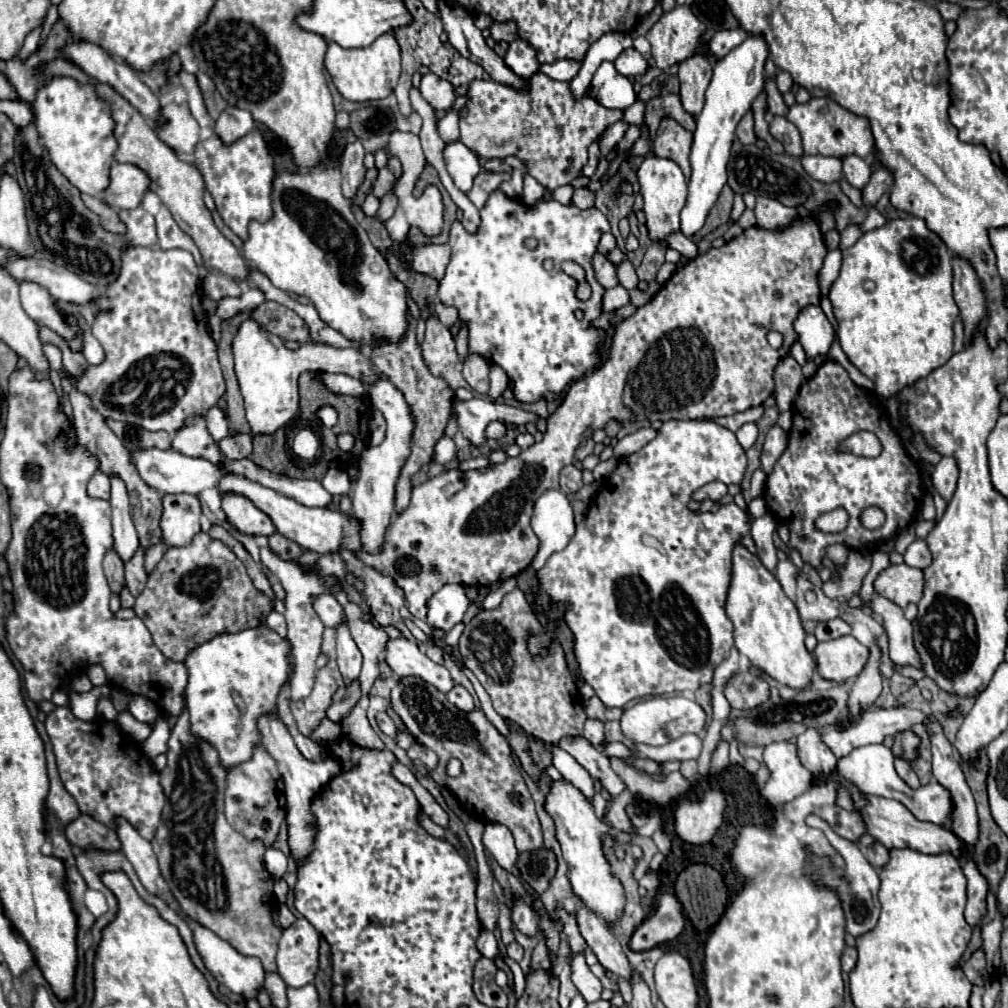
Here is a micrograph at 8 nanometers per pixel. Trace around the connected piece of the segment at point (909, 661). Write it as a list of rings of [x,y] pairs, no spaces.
[[[875,551],[873,553],[873,565],[871,571],[867,573],[859,597],[875,611],[883,617],[883,627],[889,635],[889,655],[893,659],[895,665],[911,665],[921,669],[919,665],[919,653],[915,653],[915,643],[913,643],[913,629],[911,623],[905,619],[903,609],[899,605],[895,605],[893,601],[887,601],[883,597],[879,597],[873,589],[873,581],[875,577],[887,569],[889,557],[883,551]]]

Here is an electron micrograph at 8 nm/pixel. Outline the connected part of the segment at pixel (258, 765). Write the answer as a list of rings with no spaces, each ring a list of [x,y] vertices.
[[[259,745],[249,761],[233,767],[227,773],[225,789],[225,815],[229,825],[243,833],[247,841],[261,839],[265,847],[271,847],[277,839],[279,825],[285,819],[285,797],[283,797],[283,779],[279,777],[273,757]]]

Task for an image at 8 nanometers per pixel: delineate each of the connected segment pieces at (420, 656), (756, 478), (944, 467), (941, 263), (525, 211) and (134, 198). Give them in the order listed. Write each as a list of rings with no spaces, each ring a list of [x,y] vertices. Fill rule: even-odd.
[[[389,639],[385,643],[385,663],[391,667],[393,673],[399,677],[415,675],[423,681],[435,685],[439,691],[447,693],[455,681],[443,665],[433,663],[415,641],[409,639]]]
[[[757,469],[755,473],[753,473],[753,477],[751,477],[751,497],[759,497],[759,493],[763,491],[763,487],[765,487],[765,481],[767,481],[767,475],[761,471],[761,469]]]
[[[943,457],[939,461],[939,465],[935,465],[935,471],[931,473],[933,487],[945,501],[951,501],[951,497],[955,493],[957,477],[959,477],[959,469],[957,469],[957,463],[953,457]]]
[[[919,217],[891,219],[883,227],[863,233],[855,245],[843,249],[841,273],[829,291],[833,317],[839,327],[837,335],[847,359],[875,383],[879,395],[893,397],[903,387],[913,385],[917,377],[925,377],[931,369],[945,365],[953,355],[953,321],[959,309],[953,301],[951,259],[951,251],[943,239],[927,229]]]
[[[495,189],[487,199],[487,205],[479,209],[481,225],[475,233],[463,229],[461,221],[455,221],[449,231],[451,259],[445,267],[445,275],[439,281],[437,297],[443,305],[451,305],[459,311],[459,323],[469,331],[469,353],[481,355],[491,365],[501,365],[513,387],[515,401],[537,403],[547,393],[561,397],[567,387],[581,379],[587,371],[593,371],[601,359],[601,345],[605,343],[605,331],[593,327],[591,323],[601,315],[601,303],[605,289],[597,283],[593,271],[593,255],[603,233],[611,229],[607,217],[597,209],[579,209],[573,203],[563,205],[559,201],[537,201],[535,205],[525,205],[519,197],[507,197],[503,191]],[[527,237],[539,241],[537,249],[529,251],[523,247]],[[553,259],[553,271],[543,269],[543,261]],[[571,259],[579,263],[587,273],[587,283],[591,285],[591,297],[587,301],[577,299],[577,281],[563,273],[561,263]],[[581,309],[585,317],[579,321],[575,311]]]
[[[113,163],[111,185],[105,191],[105,203],[119,209],[135,209],[149,193],[151,179],[143,169],[131,163]]]

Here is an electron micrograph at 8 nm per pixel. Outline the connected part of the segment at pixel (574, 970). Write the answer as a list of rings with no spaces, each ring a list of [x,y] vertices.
[[[579,953],[571,963],[571,979],[587,1003],[593,1003],[601,997],[601,981],[587,967],[583,953]]]

